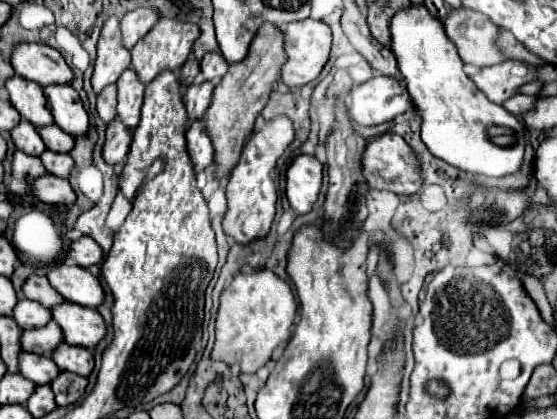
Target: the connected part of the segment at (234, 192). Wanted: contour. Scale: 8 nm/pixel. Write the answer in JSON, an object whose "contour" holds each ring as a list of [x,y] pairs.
{"contour":[[[279,116],[271,122],[265,122],[265,126],[259,132],[255,132],[243,146],[241,158],[233,168],[227,184],[227,212],[223,216],[223,232],[237,244],[247,246],[249,242],[265,238],[269,234],[277,202],[271,170],[275,168],[277,158],[285,152],[291,140],[293,140],[293,124],[289,118]]]}

